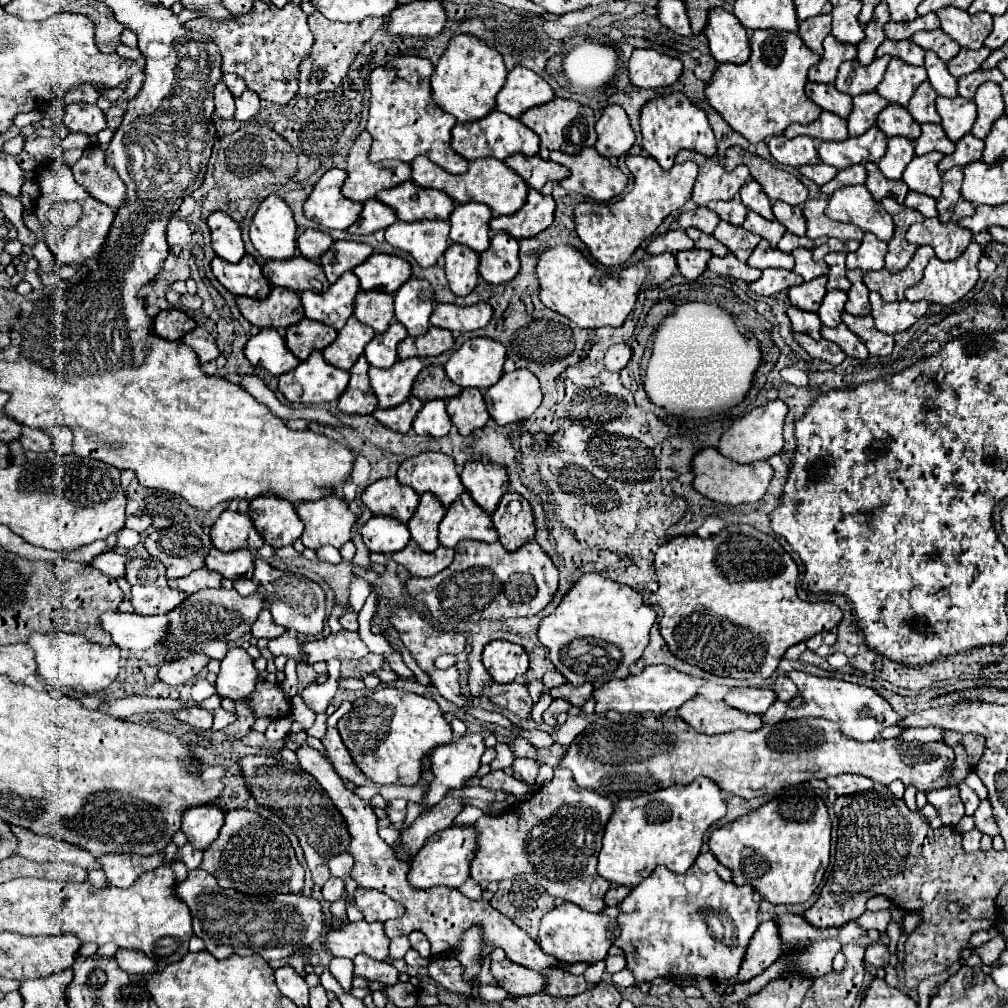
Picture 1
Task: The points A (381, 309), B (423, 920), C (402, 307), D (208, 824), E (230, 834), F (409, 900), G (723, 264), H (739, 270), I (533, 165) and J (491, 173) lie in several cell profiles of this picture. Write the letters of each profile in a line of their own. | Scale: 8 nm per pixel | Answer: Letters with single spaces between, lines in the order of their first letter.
A
B F
C
D
E
G H
I
J

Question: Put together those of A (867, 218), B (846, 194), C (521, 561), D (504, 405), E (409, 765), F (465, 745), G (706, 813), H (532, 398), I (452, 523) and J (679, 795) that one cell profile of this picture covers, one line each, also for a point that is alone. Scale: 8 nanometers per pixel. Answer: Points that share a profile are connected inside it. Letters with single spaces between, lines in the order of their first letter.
A B
C
D H
E
F
G J
I

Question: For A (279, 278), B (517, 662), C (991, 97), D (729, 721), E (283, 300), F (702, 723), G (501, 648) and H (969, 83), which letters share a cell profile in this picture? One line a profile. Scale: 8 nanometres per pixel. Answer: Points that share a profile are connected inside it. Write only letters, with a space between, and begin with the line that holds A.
A
B G
C
D F
E
H

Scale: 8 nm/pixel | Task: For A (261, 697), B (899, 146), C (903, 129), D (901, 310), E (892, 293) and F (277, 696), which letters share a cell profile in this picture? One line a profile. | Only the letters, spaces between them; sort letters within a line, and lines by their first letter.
A F
B
C
D
E

